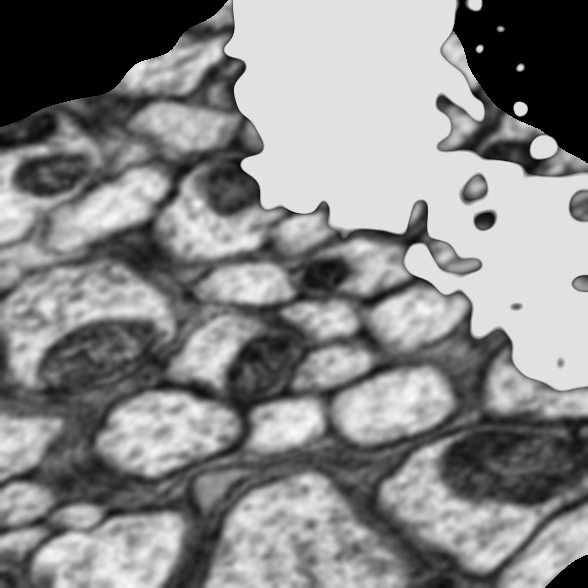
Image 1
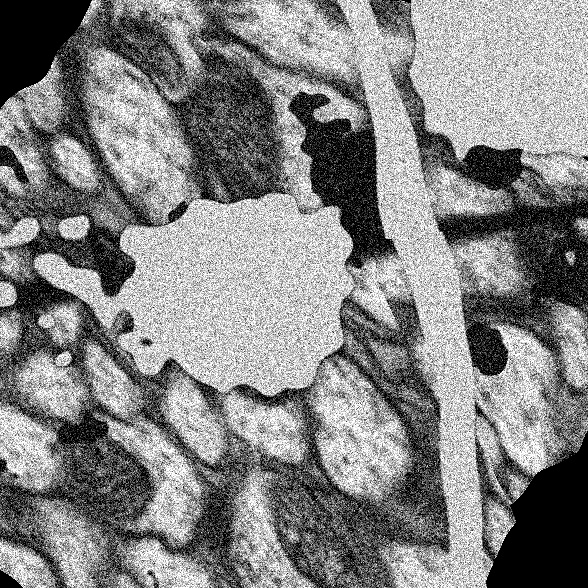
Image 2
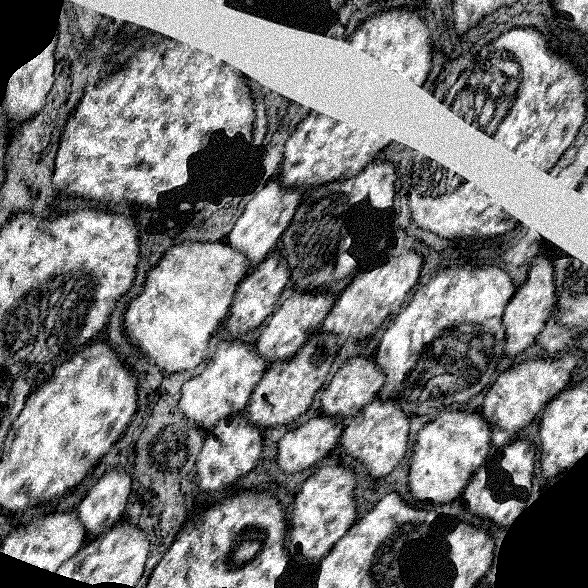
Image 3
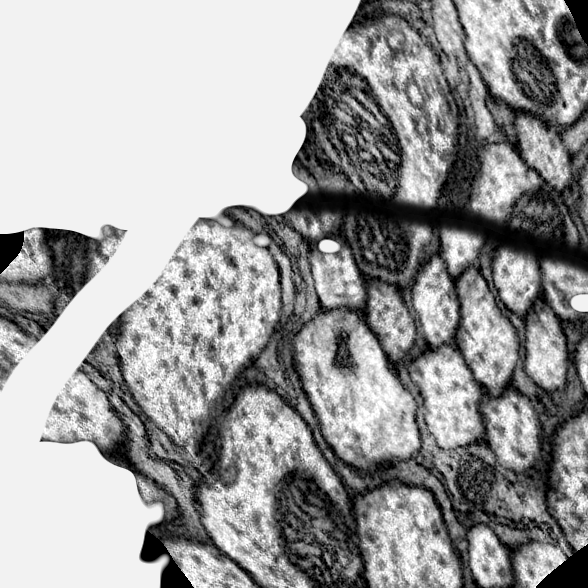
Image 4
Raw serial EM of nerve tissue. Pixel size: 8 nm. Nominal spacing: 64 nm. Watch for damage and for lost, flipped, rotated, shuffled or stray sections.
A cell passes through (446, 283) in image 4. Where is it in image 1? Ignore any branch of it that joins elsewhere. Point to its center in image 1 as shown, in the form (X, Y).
(330, 318)

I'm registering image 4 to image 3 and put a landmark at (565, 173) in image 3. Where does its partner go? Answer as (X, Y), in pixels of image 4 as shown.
(462, 85)

